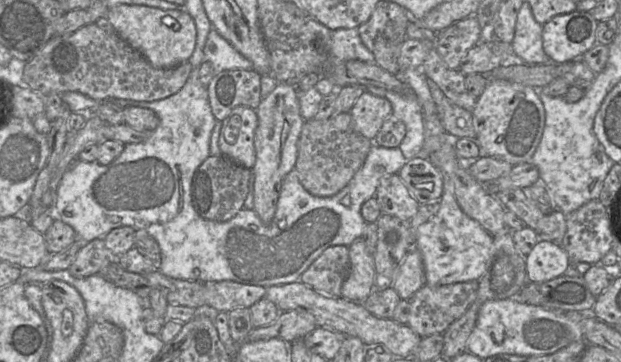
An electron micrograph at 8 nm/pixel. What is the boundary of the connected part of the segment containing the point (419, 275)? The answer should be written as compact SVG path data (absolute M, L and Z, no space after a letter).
M413 247L397 270L396 278L391 287L401 299L406 300L424 284L426 282L422 255L416 247Z

